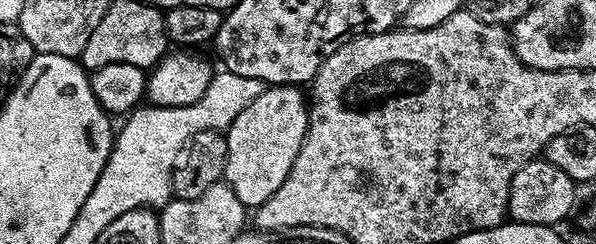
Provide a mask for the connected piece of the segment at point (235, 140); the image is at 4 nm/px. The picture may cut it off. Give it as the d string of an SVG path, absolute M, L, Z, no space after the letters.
M290 84L267 86L226 129L227 161L223 180L234 190L237 198L241 198L244 208L258 208L273 198L281 182L289 178L289 170L293 170L293 162L297 162L301 142L305 142L308 107L309 100L302 87Z

